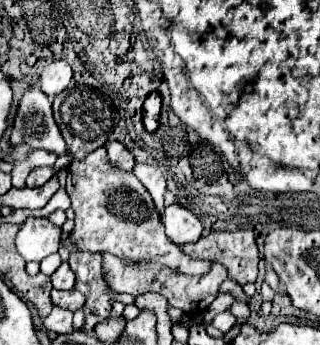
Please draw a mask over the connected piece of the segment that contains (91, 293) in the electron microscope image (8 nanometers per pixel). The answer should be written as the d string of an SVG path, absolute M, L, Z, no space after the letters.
M72 252L68 260L72 272L76 274L74 288L84 294L84 310L100 318L108 318L112 310L110 290L102 278L102 258L98 252Z

